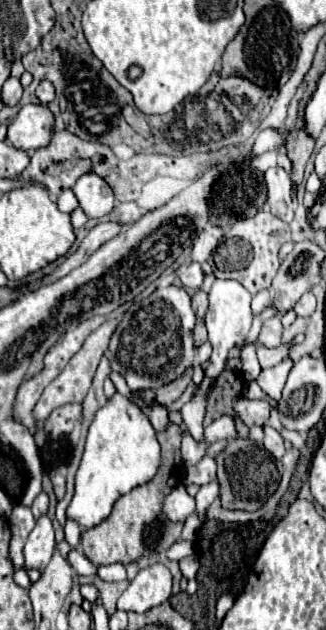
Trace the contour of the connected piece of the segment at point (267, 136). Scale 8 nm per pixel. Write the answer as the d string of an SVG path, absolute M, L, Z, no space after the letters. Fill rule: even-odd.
M263 129L255 141L255 147L251 151L251 155L261 155L265 151L277 151L277 147L281 145L281 135L275 129Z

